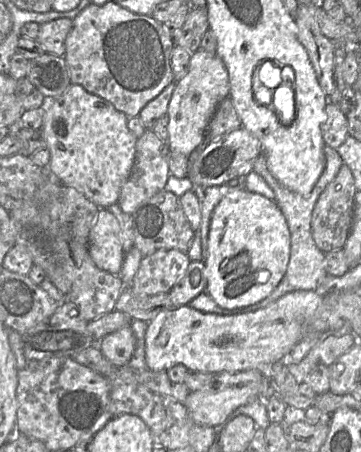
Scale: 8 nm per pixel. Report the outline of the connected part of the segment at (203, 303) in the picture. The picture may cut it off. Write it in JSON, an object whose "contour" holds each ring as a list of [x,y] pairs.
{"contour":[[[325,145],[324,153],[326,164],[323,173],[321,174],[320,178],[318,179],[317,183],[310,191],[310,193],[302,195],[289,190],[281,183],[279,183],[279,181],[269,171],[267,166],[267,158],[263,152],[260,153],[254,164],[253,171],[259,174],[272,188],[275,194],[275,202],[286,218],[291,236],[290,257],[287,271],[277,287],[267,297],[260,300],[259,302],[249,306],[233,309],[225,309],[220,307],[216,303],[216,301],[209,295],[209,293],[204,290],[190,301],[189,305],[192,308],[200,310],[202,312],[215,313],[220,315],[241,314],[266,307],[270,303],[276,301],[289,292],[296,290],[316,290],[319,287],[320,283],[327,275],[327,272],[325,268],[325,253],[316,245],[312,235],[312,214],[315,205],[319,199],[319,196],[327,187],[327,185],[335,179],[343,164],[343,160],[336,149]]]}

